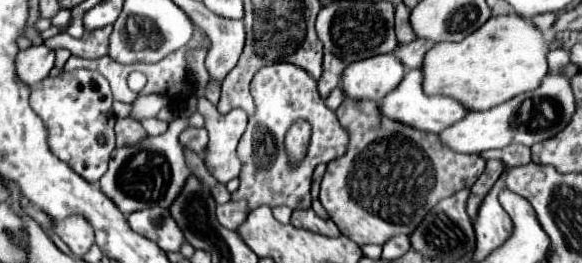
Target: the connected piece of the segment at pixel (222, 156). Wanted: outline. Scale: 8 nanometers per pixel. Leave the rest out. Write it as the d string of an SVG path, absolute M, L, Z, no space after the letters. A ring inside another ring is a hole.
M201 97L197 99L197 111L205 117L205 129L209 131L205 165L217 181L227 183L229 179L235 179L241 169L237 143L245 131L247 113L241 107L235 107L227 115L221 115L207 99Z

